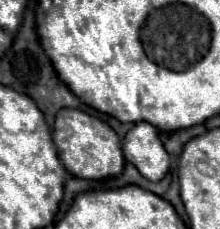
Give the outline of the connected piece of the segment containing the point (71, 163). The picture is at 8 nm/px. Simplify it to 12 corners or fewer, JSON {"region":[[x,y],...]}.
{"region":[[62,108],[54,144],[76,178],[116,178],[122,142],[100,118]]}

